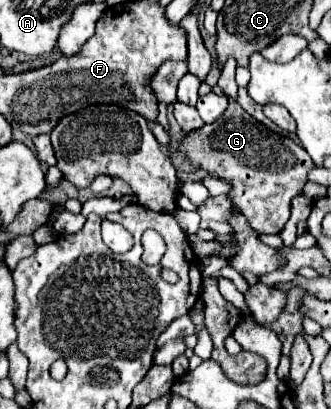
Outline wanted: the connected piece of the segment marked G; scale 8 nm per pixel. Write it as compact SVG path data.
M237 101L229 103L219 121L187 133L181 151L195 165L233 183L233 191L229 193L231 203L247 217L249 225L257 233L283 231L289 219L291 199L303 191L307 173L315 167L301 145L295 145L291 139L279 137L263 127L245 109L241 109Z

